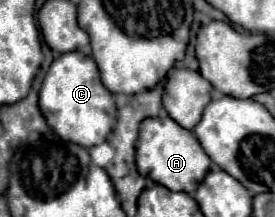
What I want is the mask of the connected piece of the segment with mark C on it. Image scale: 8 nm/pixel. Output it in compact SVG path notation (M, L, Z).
M80 51L64 53L52 61L40 89L38 107L46 123L60 139L78 143L86 149L104 143L116 123L114 95L102 85L100 71L94 59Z

